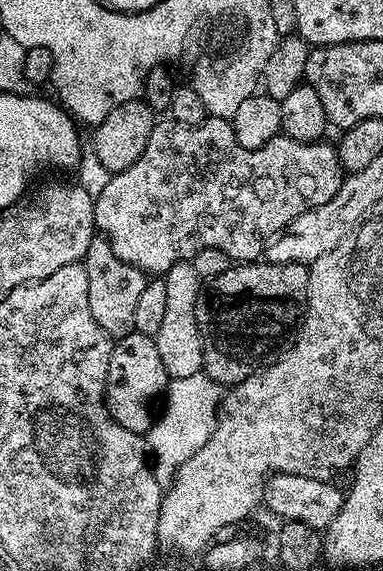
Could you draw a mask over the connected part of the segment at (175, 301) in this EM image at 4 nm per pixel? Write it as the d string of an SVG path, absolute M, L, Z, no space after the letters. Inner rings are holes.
M189 262L174 264L162 279L165 282L165 315L161 322L161 330L157 330L157 334L154 336L155 345L161 353L161 362L165 366L167 377L171 380L189 378L190 375L203 371L203 339L197 322L197 302L201 291L201 281L197 270L193 270L193 266Z

